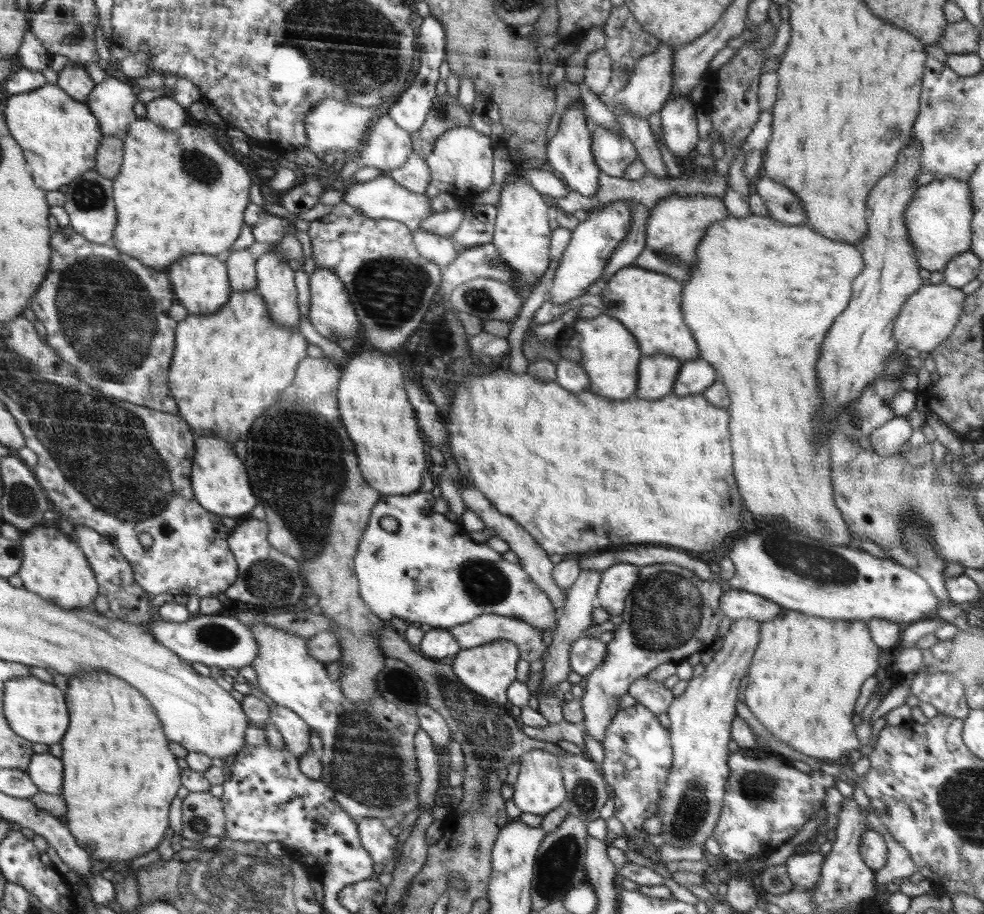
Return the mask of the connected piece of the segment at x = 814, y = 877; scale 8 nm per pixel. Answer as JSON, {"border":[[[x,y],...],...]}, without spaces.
{"border":[[[818,852],[794,854],[785,863],[786,872],[793,882],[793,890],[814,890],[819,884],[824,856]]]}

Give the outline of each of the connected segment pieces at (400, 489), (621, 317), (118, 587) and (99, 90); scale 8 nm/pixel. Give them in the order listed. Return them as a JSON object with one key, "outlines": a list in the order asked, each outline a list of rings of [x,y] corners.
{"outlines":[[[[356,350],[343,364],[343,370],[338,404],[355,452],[358,450],[356,456],[362,478],[383,496],[416,492],[422,486],[426,454],[414,410],[406,398],[400,364],[380,350]]],[[[632,264],[615,272],[604,292],[590,296],[585,293],[582,304],[590,304],[605,316],[624,322],[629,331],[636,336],[642,354],[670,354],[685,361],[699,358],[697,344],[688,325],[682,320],[682,284],[677,279],[658,271],[646,270]]],[[[74,525],[73,528],[72,536],[76,537],[77,546],[86,554],[86,560],[94,571],[98,592],[108,599],[109,614],[118,620],[134,624],[152,621],[152,617],[156,615],[156,609],[150,611],[152,596],[142,587],[136,585],[130,563],[108,544],[99,532],[82,525]]],[[[108,75],[90,93],[87,103],[100,121],[103,136],[126,138],[129,124],[137,119],[134,113],[137,89],[129,83]]]]}

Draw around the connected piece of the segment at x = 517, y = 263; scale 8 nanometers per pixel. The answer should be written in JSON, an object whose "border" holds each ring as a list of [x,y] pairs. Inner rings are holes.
{"border":[[[523,173],[518,179],[501,188],[491,243],[497,247],[499,257],[504,258],[519,274],[519,288],[537,284],[540,276],[546,272],[551,260],[548,258],[548,248],[552,246],[550,232],[552,230],[548,226],[548,204],[544,195],[530,185],[529,179],[524,178]]]}

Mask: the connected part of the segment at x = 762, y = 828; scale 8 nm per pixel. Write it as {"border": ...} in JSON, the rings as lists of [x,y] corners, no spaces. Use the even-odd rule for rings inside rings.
{"border":[[[740,748],[734,753],[729,753],[728,766],[730,774],[726,784],[726,795],[723,797],[723,808],[713,831],[716,842],[722,849],[721,856],[742,863],[756,856],[769,857],[784,842],[791,840],[798,830],[802,828],[812,814],[824,807],[827,788],[834,788],[834,777],[821,770],[812,770],[802,773],[780,755],[770,750],[759,748]]]}

